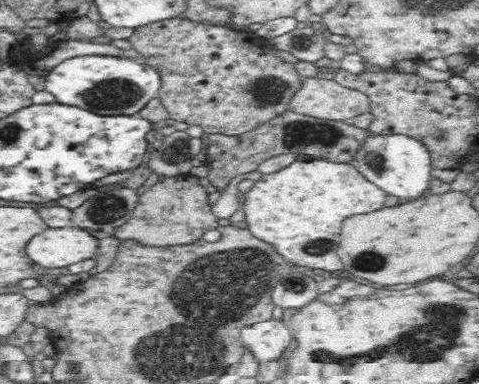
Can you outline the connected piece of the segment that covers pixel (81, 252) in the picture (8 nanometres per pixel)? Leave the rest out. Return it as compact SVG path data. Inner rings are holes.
M49 227L29 240L25 250L28 259L46 269L67 268L92 258L99 244L89 231L78 227Z

